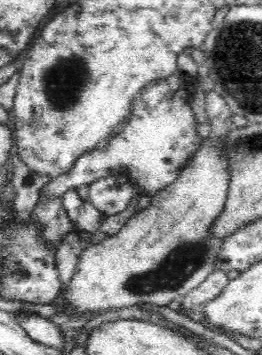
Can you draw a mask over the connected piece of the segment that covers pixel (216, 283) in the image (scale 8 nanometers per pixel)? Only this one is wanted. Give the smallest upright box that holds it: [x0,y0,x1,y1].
[179,270,228,316]

